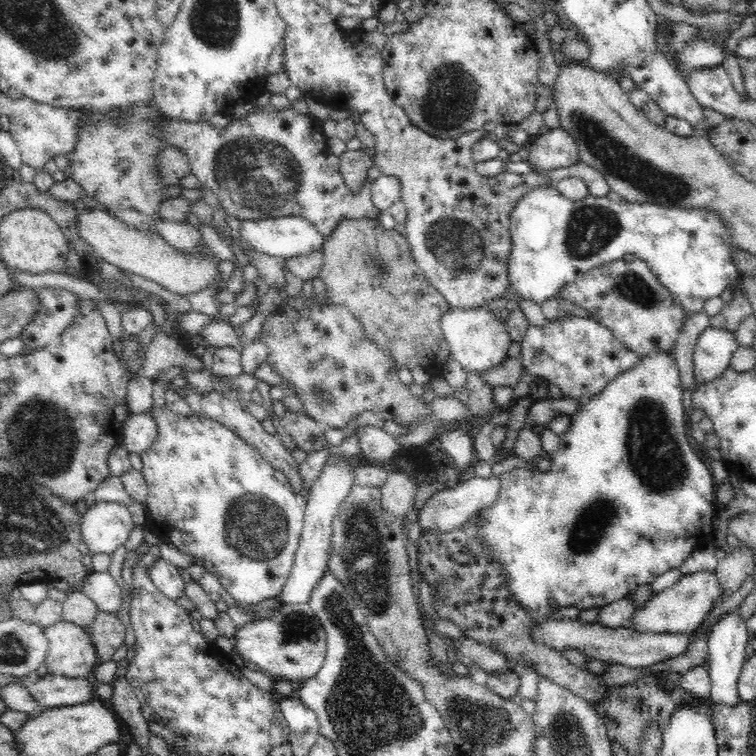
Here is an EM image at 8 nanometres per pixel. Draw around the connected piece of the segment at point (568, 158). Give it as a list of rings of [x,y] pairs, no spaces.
[[[562,127],[543,131],[530,146],[528,163],[539,172],[566,168],[580,160],[580,146],[569,129]]]

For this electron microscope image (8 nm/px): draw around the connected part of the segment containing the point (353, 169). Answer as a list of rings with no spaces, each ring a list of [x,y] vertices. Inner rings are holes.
[[[346,150],[338,158],[337,163],[341,176],[357,187],[368,177],[368,170],[373,166],[373,153],[367,150]]]

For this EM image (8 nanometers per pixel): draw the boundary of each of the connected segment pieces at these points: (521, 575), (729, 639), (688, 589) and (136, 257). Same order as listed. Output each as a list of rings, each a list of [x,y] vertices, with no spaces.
[[[670,351],[658,352],[657,355],[638,359],[634,369],[630,369],[612,380],[603,390],[592,398],[584,398],[583,408],[571,415],[570,427],[561,438],[560,447],[550,456],[551,467],[548,471],[529,470],[528,468],[514,468],[500,475],[500,492],[496,503],[478,512],[481,522],[478,523],[480,541],[494,550],[496,561],[506,569],[506,584],[514,588],[513,596],[524,608],[532,610],[536,616],[544,618],[553,610],[578,607],[578,610],[601,608],[610,602],[624,598],[641,584],[652,583],[657,576],[670,568],[679,566],[688,558],[694,549],[704,548],[712,544],[714,532],[712,523],[718,507],[715,497],[715,481],[711,469],[695,454],[688,436],[686,436],[686,412],[682,396],[684,388],[677,363]]]
[[[735,608],[722,614],[712,626],[708,636],[708,659],[705,663],[711,680],[710,700],[719,705],[736,707],[741,703],[738,694],[738,676],[741,675],[744,658],[746,658],[746,645],[748,642],[747,621],[741,618]]]
[[[701,570],[694,574],[682,575],[670,588],[655,594],[648,603],[640,610],[634,610],[632,616],[628,618],[626,626],[637,629],[640,632],[657,632],[657,633],[686,633],[692,635],[694,630],[706,620],[710,610],[716,606],[716,600],[722,596],[722,585],[718,581],[716,571]]]
[[[99,209],[80,210],[78,214],[78,235],[94,247],[94,252],[100,259],[106,260],[110,264],[121,268],[125,272],[130,274],[136,274],[136,276],[142,276],[160,284],[176,294],[187,297],[194,292],[200,292],[204,290],[206,286],[214,284],[218,278],[220,278],[220,258],[214,255],[214,252],[208,247],[208,244],[203,240],[199,241],[199,244],[190,248],[190,250],[177,249],[173,245],[168,244],[158,232],[144,232],[142,229],[134,228],[133,225],[127,225],[125,221],[118,219],[117,216],[110,215],[110,213],[101,211]]]

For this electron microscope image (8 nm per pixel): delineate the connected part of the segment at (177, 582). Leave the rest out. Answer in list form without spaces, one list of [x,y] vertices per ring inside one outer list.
[[[161,557],[148,566],[150,579],[164,596],[173,601],[176,598],[184,598],[185,582],[180,575],[180,568]]]

